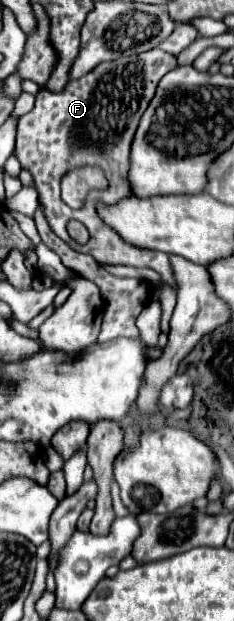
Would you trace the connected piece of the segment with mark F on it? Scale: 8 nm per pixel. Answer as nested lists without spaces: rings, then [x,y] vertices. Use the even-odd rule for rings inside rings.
[[[152,48],[138,56],[124,56],[118,60],[98,64],[98,68],[92,68],[82,78],[70,80],[62,94],[40,90],[36,94],[36,106],[18,120],[18,128],[16,128],[16,156],[22,168],[30,170],[36,182],[40,202],[44,204],[44,214],[54,234],[60,236],[72,250],[90,254],[100,264],[110,264],[110,266],[124,264],[124,266],[136,266],[136,268],[150,268],[158,272],[162,276],[162,282],[170,284],[174,290],[176,290],[176,284],[174,284],[174,272],[172,272],[168,254],[122,244],[122,238],[116,232],[110,232],[106,224],[102,224],[100,216],[96,214],[96,206],[70,210],[70,206],[66,206],[60,198],[60,180],[68,170],[76,166],[86,166],[86,164],[100,166],[106,172],[106,178],[110,182],[110,186],[104,190],[104,202],[116,204],[118,200],[130,196],[132,192],[126,180],[130,140],[134,138],[138,120],[146,110],[146,104],[150,104],[156,92],[158,80],[166,72],[170,72],[170,68],[176,68],[176,66],[178,66],[176,56],[160,48]],[[68,220],[78,220],[88,228],[90,240],[86,244],[78,244],[68,236],[66,232]]]

